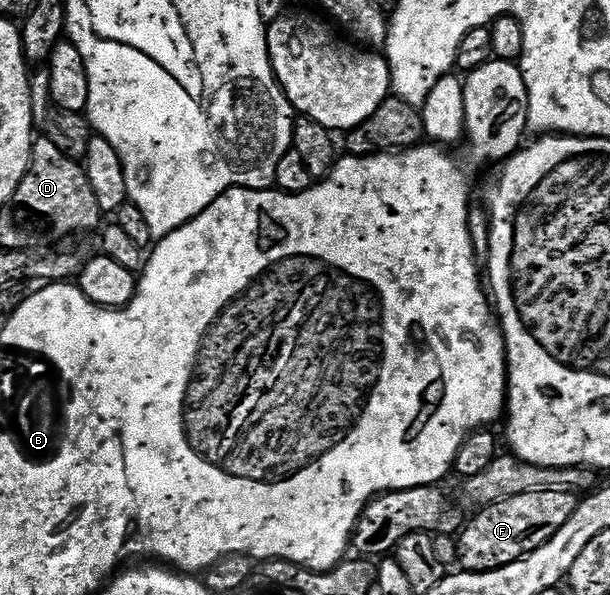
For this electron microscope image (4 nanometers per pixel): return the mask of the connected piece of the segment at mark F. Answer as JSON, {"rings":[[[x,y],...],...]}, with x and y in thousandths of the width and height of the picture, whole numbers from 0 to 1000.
{"rings":[[[874,825],[872,829],[852,829],[852,835],[833,835],[833,842],[820,842],[805,852],[789,854],[777,874],[759,884],[751,906],[751,939],[759,960],[811,960],[839,943],[846,943],[856,933],[872,929],[872,923],[885,923],[892,909],[898,909],[918,889],[925,889],[925,876],[938,869],[948,854],[949,834],[938,825]]]}

